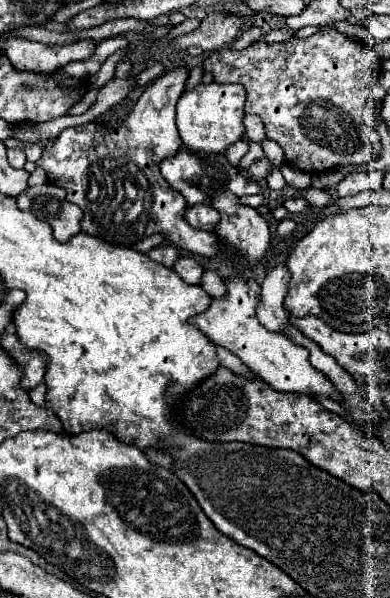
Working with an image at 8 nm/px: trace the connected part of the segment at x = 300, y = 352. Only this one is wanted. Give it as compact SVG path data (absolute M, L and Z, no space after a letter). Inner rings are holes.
M241 276L227 278L225 284L227 284L227 298L223 300L213 298L209 310L191 318L191 322L213 344L237 354L259 378L269 382L269 386L281 392L297 392L305 396L327 396L341 404L341 396L337 396L337 388L333 388L333 384L329 384L329 380L325 380L325 376L321 376L321 372L317 372L309 364L307 348L301 348L293 344L287 336L269 332L259 324L255 316L255 308L257 308L257 300L261 294L261 286L255 280L247 280Z

